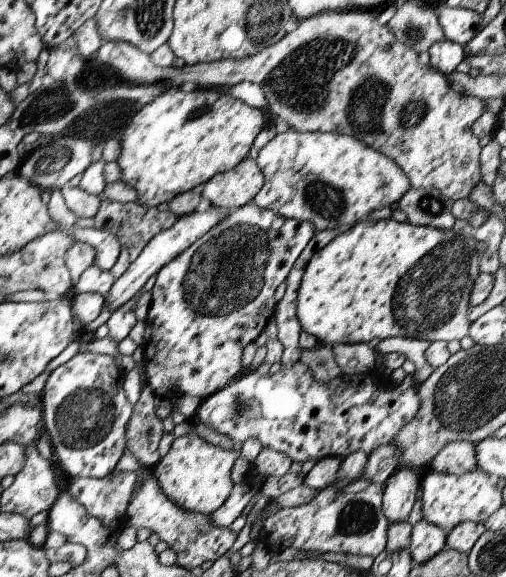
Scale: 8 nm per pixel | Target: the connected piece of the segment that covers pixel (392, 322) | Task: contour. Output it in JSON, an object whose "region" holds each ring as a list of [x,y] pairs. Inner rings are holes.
{"region":[[[390,218],[387,220],[360,221],[355,223],[346,232],[336,236],[326,247],[319,249],[308,262],[302,276],[296,305],[296,317],[303,331],[314,335],[322,345],[334,344],[368,344],[372,339],[386,339],[392,337],[414,337],[414,339],[430,339],[430,341],[452,339],[461,340],[469,335],[470,320],[468,320],[470,305],[470,293],[476,277],[480,273],[478,268],[481,255],[478,254],[478,239],[473,236],[464,236],[454,230],[440,231],[428,226],[415,226],[410,222],[398,222]]]}

